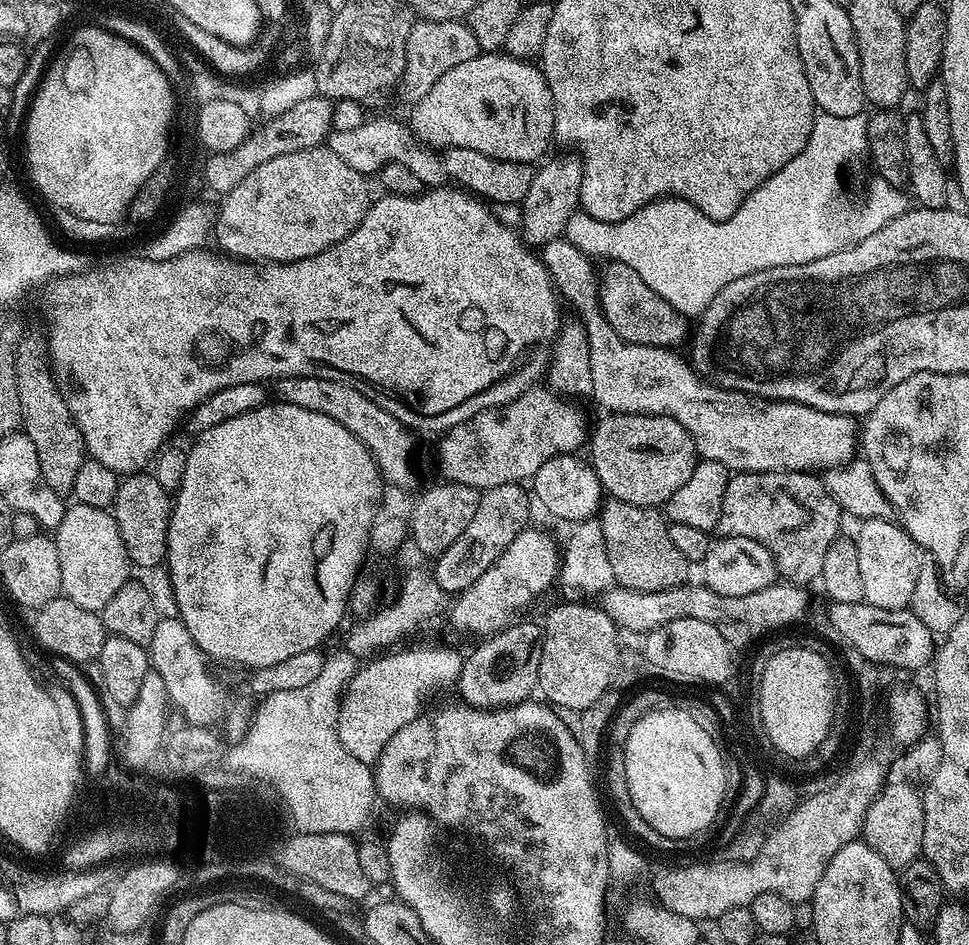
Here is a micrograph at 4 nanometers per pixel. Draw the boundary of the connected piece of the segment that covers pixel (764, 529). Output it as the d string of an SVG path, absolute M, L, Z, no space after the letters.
M742 472L733 475L728 482L728 490L726 498L722 504L722 514L720 515L720 523L718 525L718 532L721 537L733 536L734 538L750 538L754 542L758 542L766 548L776 560L776 566L779 575L785 581L791 582L794 585L808 586L813 582L819 581L822 574L822 564L826 562L826 552L830 550L830 546L841 535L840 532L840 516L842 517L842 509L836 503L831 494L824 489L824 481L819 475L810 472Z

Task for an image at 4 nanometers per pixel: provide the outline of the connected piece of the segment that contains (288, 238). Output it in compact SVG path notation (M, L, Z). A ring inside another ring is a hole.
M327 146L270 158L270 162L258 166L258 170L223 197L224 205L218 208L214 240L220 243L219 251L223 255L245 262L290 264L321 256L323 252L333 251L364 221L370 207L367 182L364 174L348 166Z

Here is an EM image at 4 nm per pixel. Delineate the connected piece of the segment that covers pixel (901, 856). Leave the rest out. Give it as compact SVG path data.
M889 783L881 791L864 819L862 839L869 844L890 867L903 870L921 859L924 851L924 831L926 830L926 814L924 813L924 797L911 783Z

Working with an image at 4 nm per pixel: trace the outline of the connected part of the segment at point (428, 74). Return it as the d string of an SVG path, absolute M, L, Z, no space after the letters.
M421 19L413 25L408 39L408 66L404 71L402 89L409 96L409 101L420 100L436 85L438 78L442 78L442 74L454 70L454 66L462 66L462 62L470 62L481 52L479 39L467 23Z

